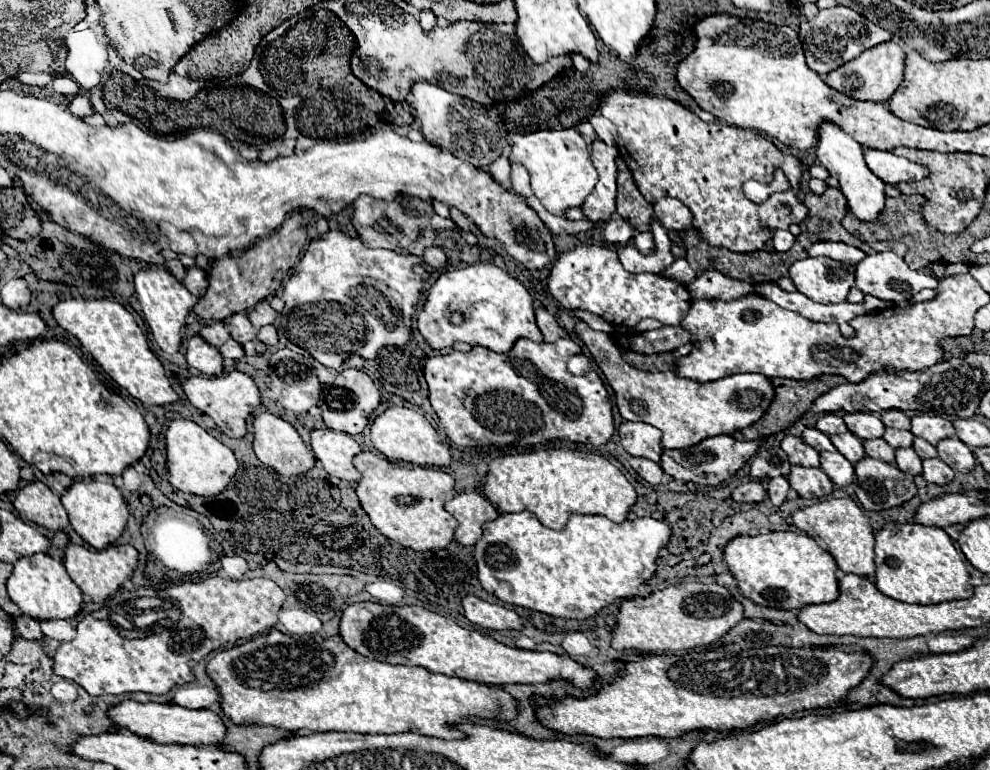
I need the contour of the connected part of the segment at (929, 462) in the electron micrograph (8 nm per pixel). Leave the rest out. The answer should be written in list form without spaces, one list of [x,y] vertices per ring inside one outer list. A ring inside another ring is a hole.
[[[926,459],[922,477],[936,485],[948,485],[954,479],[954,469],[948,467],[942,459]]]

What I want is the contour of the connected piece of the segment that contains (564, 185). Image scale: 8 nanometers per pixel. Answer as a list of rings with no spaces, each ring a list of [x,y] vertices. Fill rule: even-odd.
[[[576,127],[562,131],[536,131],[528,135],[512,135],[514,147],[510,161],[520,161],[530,173],[530,185],[546,211],[564,217],[568,209],[582,207],[586,197],[598,183],[588,147]]]

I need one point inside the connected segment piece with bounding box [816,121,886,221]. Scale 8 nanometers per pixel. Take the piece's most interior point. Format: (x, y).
(842, 156)

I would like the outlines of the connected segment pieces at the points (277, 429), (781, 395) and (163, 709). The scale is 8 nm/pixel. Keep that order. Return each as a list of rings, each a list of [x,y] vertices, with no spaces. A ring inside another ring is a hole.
[[[260,413],[254,419],[254,453],[264,465],[276,469],[284,477],[300,475],[300,473],[306,473],[308,469],[314,467],[314,455],[304,445],[298,431],[288,421],[280,419],[280,417],[272,415],[272,413]]]
[[[820,375],[820,377],[810,379],[810,381],[774,379],[772,385],[774,385],[774,389],[776,389],[776,401],[772,401],[768,413],[766,413],[760,421],[756,421],[754,425],[746,427],[744,431],[736,431],[732,437],[738,439],[738,441],[742,441],[742,439],[744,439],[744,441],[756,441],[756,439],[762,439],[762,437],[768,437],[768,435],[776,435],[776,433],[780,433],[780,431],[786,431],[786,429],[790,429],[790,427],[812,407],[812,403],[814,403],[820,395],[824,395],[826,391],[830,391],[832,387],[836,387],[836,385],[840,385],[840,383],[848,383],[848,381],[846,381],[844,377],[840,377],[840,375]]]
[[[122,701],[118,707],[108,711],[110,719],[120,727],[150,737],[158,743],[182,743],[182,745],[220,745],[226,737],[226,725],[222,717],[210,709],[186,709],[178,705],[160,705],[160,703],[136,703]]]

